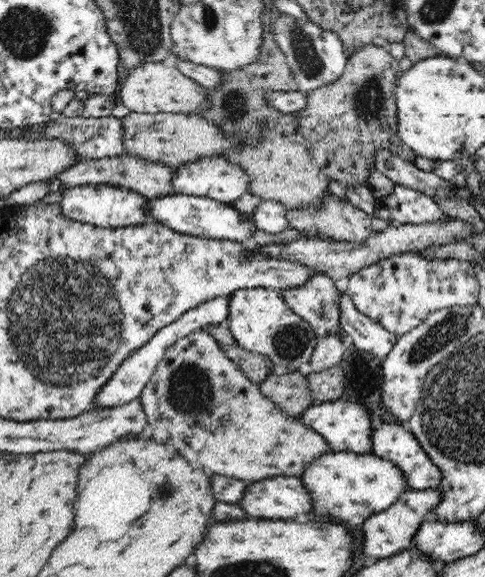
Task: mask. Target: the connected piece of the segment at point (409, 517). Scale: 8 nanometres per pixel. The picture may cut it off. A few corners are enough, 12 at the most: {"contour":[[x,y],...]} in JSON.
{"contour":[[407,489],[363,522],[361,553],[411,548],[439,505],[439,489]]}

